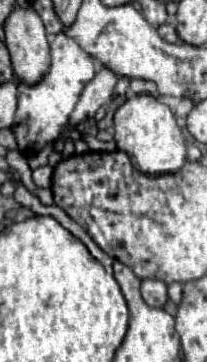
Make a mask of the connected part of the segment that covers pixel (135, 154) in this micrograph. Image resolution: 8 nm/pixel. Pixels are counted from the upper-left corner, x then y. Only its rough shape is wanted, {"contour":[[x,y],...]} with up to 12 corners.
{"contour":[[152,96],[114,114],[114,140],[146,176],[176,174],[186,144]]}

